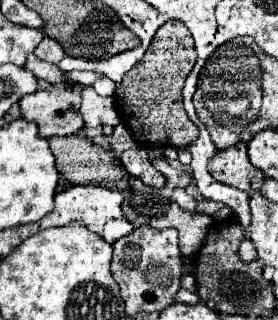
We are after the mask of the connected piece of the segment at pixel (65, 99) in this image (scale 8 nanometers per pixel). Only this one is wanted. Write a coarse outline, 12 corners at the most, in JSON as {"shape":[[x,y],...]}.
{"shape":[[51,85],[21,101],[41,137],[83,127],[81,87]]}

